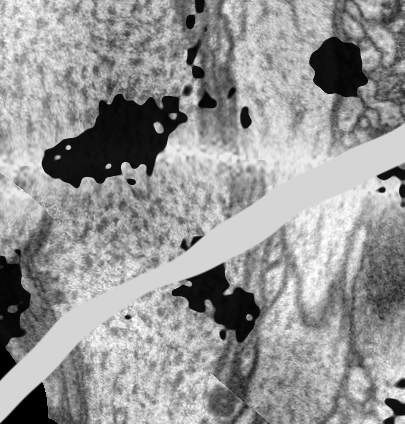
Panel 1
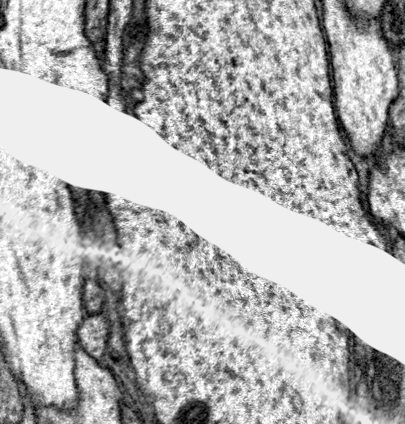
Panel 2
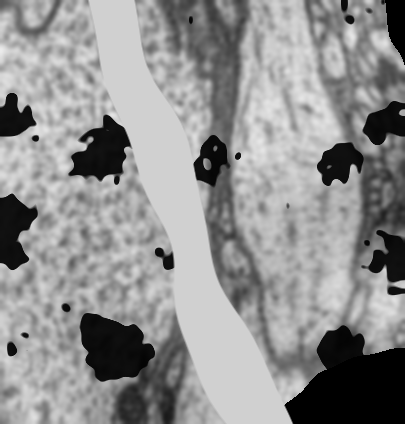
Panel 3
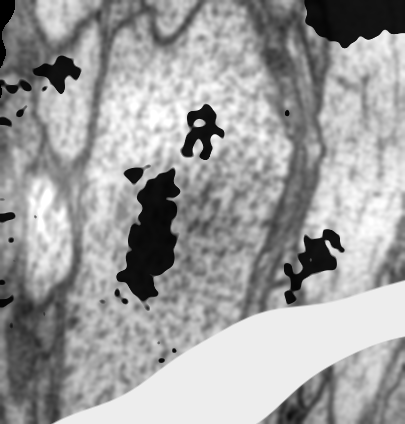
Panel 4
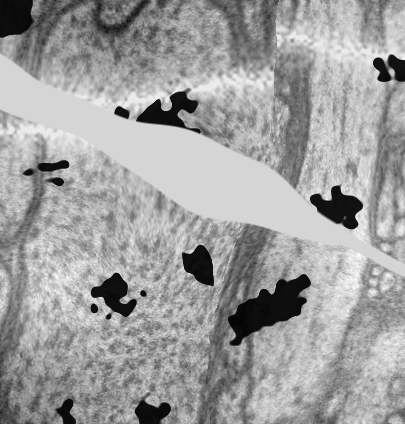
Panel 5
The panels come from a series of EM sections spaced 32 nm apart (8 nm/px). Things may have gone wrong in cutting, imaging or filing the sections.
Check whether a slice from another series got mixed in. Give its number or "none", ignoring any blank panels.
none

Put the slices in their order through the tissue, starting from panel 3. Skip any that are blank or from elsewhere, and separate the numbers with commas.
3, 5, 2, 4, 1

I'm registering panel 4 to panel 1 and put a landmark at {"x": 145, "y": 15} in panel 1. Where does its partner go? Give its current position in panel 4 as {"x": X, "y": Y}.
{"x": 239, "y": 92}

